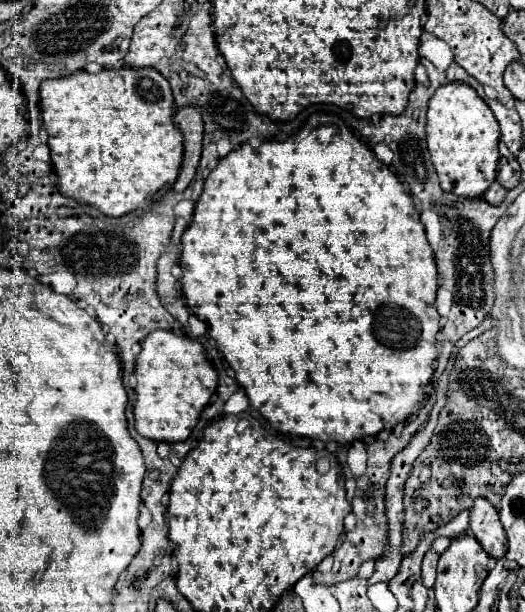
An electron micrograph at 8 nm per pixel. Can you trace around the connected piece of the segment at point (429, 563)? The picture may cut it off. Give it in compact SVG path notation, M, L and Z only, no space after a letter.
M429 550L423 558L423 584L427 588L433 588L435 584L435 572L437 572L437 560L439 560L439 554L435 550Z

